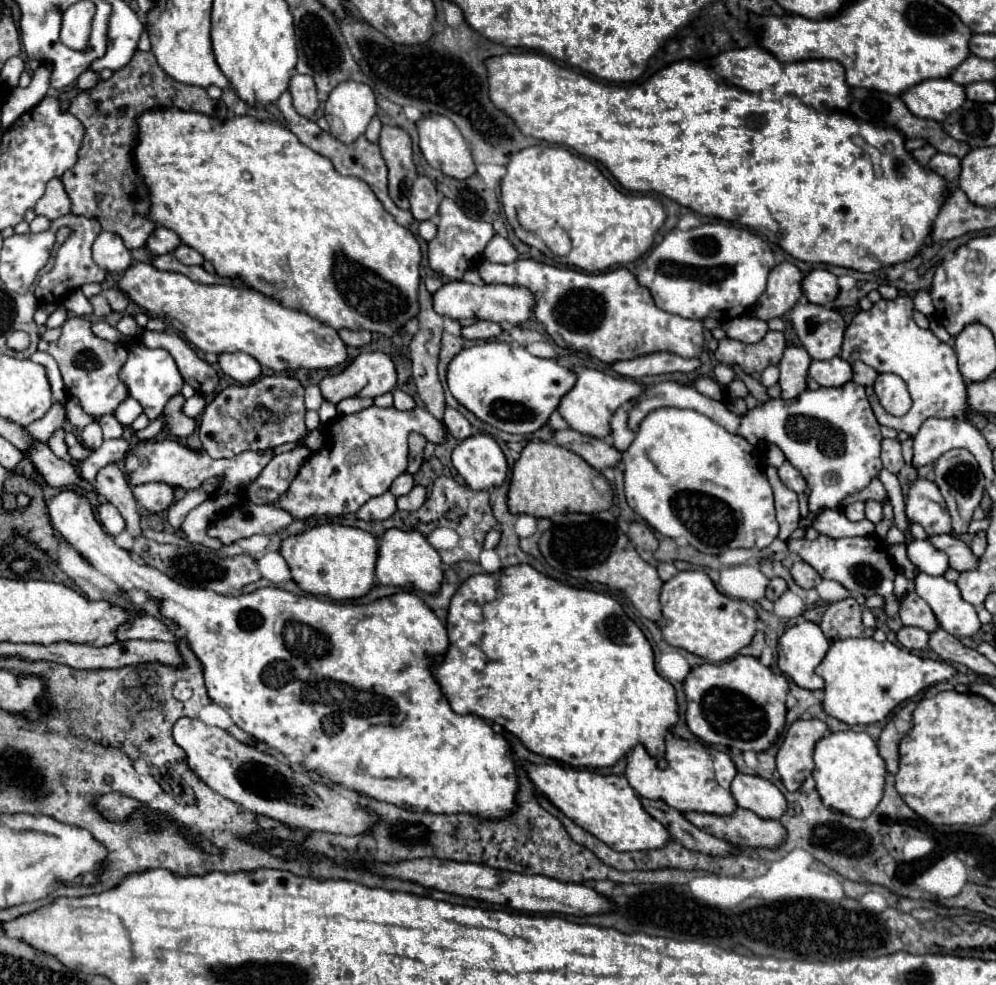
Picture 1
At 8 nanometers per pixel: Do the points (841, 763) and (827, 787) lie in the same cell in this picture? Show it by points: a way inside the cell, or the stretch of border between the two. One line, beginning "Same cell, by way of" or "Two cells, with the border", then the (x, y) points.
Same cell, by way of (834, 776)

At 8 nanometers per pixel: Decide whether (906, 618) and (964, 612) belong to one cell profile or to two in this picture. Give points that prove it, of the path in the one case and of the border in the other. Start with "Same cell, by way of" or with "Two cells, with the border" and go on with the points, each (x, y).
Two cells, with the border (911, 590), (915, 591), (931, 607), (931, 610), (933, 610), (935, 616), (937, 617), (937, 620), (939, 621), (940, 627)

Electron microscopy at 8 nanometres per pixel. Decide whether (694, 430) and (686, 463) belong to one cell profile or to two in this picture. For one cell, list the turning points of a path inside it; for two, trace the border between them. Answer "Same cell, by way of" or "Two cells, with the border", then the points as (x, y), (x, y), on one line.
Same cell, by way of (687, 462)

